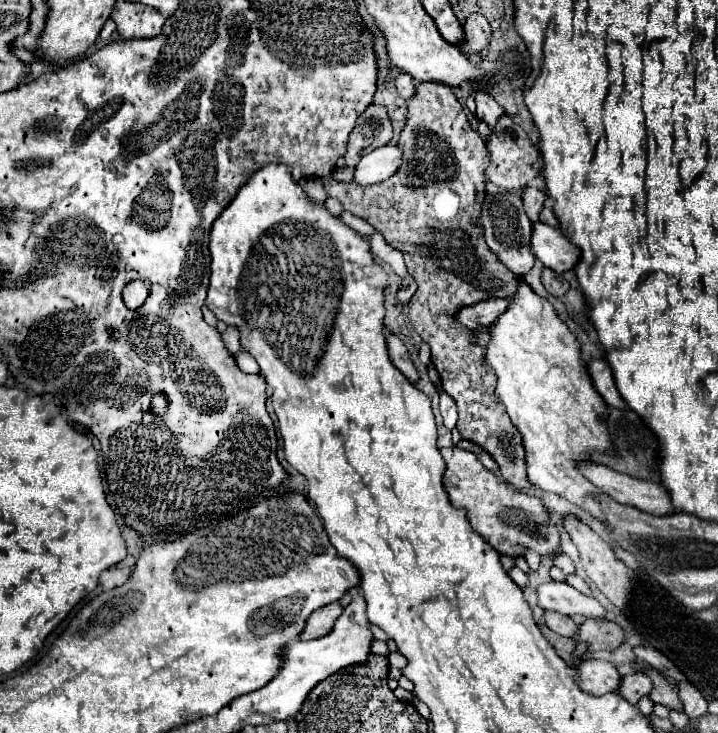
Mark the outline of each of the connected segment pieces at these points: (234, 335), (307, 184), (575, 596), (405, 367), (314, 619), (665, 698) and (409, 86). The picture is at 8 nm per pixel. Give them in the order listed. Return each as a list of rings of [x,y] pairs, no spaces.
[[[233,326],[227,327],[225,332],[222,334],[223,342],[225,343],[225,347],[227,347],[228,351],[235,358],[237,353],[239,353],[241,349],[240,345],[240,332],[239,329]]]
[[[305,177],[299,181],[299,185],[303,187],[303,191],[307,193],[307,197],[317,203],[317,205],[323,205],[327,201],[327,193],[319,181],[319,177]]]
[[[547,581],[539,585],[537,597],[543,609],[551,609],[568,616],[581,614],[585,617],[593,617],[591,611],[605,611],[595,597],[587,597],[579,593],[575,587],[571,587],[565,581]]]
[[[389,333],[389,335],[387,335],[387,349],[389,349],[391,363],[393,363],[411,383],[415,383],[419,377],[417,377],[417,371],[415,371],[415,367],[413,367],[413,361],[411,361],[409,351],[407,351],[407,347],[403,345],[403,341],[401,341],[397,335]]]
[[[329,603],[313,611],[305,623],[305,629],[299,633],[299,639],[319,639],[333,629],[333,623],[341,615],[343,607],[339,603]]]
[[[647,669],[647,671],[643,671],[643,673],[647,673],[649,675],[649,679],[653,681],[653,689],[651,689],[651,699],[653,699],[653,703],[663,703],[663,705],[667,705],[667,707],[671,707],[671,709],[683,709],[683,703],[681,703],[681,699],[679,699],[679,695],[677,695],[677,687],[673,685],[673,683],[669,683],[657,669]]]
[[[399,73],[397,75],[397,79],[395,79],[395,87],[397,87],[397,93],[403,97],[403,99],[409,99],[415,91],[415,81],[409,77],[409,75],[405,75],[405,73]]]

